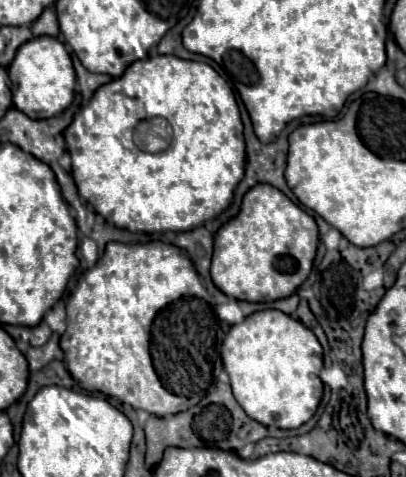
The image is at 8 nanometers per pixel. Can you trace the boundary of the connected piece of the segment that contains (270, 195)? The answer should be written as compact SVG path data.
M258 183L244 195L238 215L216 233L210 267L212 281L222 293L238 301L262 303L284 299L310 275L316 249L316 221L276 187Z

